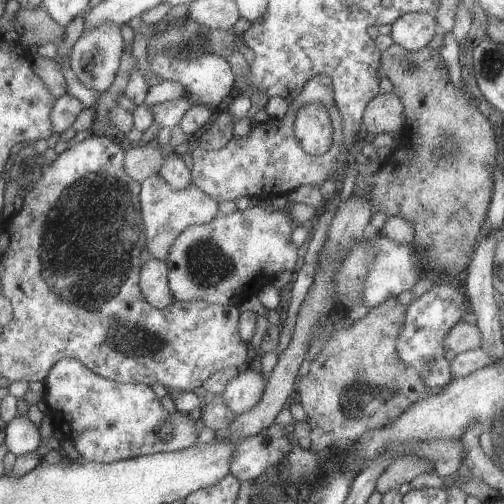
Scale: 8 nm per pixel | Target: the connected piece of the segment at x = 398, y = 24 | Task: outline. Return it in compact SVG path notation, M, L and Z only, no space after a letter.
M426 12L408 13L392 24L391 38L394 43L408 51L425 48L439 31L438 22Z

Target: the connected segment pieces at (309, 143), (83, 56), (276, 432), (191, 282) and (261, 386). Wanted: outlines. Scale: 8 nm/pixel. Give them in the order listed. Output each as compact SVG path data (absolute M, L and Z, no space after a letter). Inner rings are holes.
M322 103L304 104L296 112L294 134L308 154L325 154L332 147L330 114Z
M114 22L100 24L98 28L92 28L90 32L84 32L75 44L70 54L71 68L88 89L104 93L112 86L112 82L117 76L121 59L124 56L124 50L122 50L124 46L121 26L114 24Z
M274 423L260 434L237 444L230 460L230 472L241 484L254 482L266 468L277 466L290 453L291 444L284 429Z
M259 205L248 210L237 210L232 214L220 213L208 224L188 226L180 232L165 261L169 270L169 286L175 301L202 300L220 306L242 305L266 284L273 283L279 272L293 272L298 260L298 248L292 243L296 224L284 208L272 207L272 210L266 210Z
M254 368L244 369L228 382L222 395L224 404L237 416L255 408L264 395L267 382L262 378L260 370Z

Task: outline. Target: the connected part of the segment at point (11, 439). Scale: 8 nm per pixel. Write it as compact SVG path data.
M20 415L8 424L6 444L8 451L16 454L17 457L38 452L38 448L42 446L42 443L40 428L38 428L38 424L32 422L29 415Z

